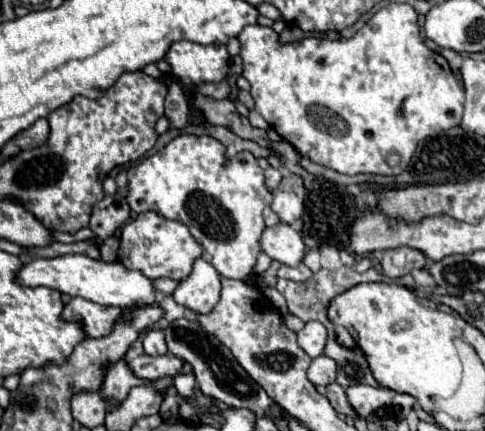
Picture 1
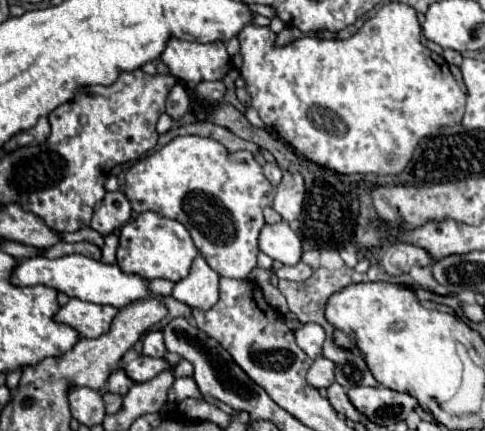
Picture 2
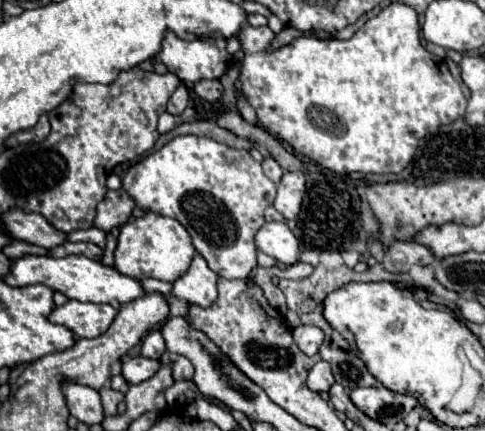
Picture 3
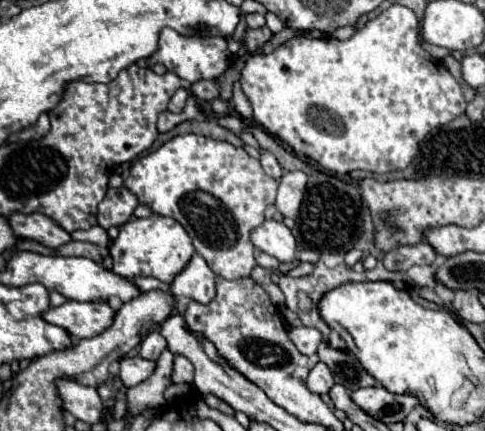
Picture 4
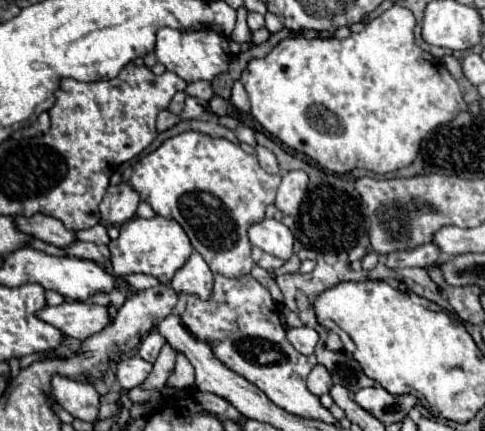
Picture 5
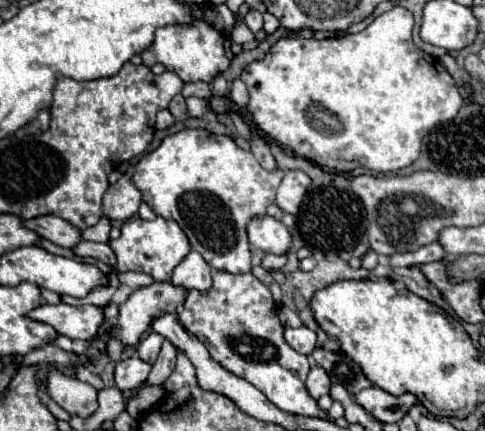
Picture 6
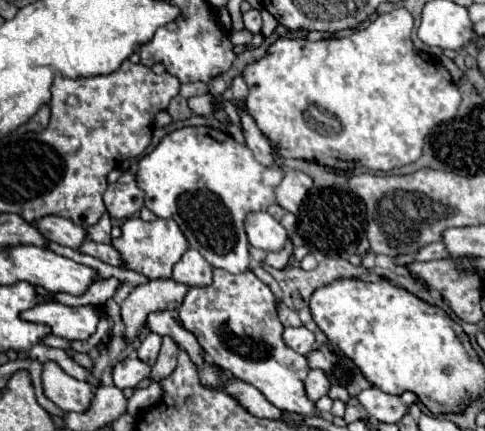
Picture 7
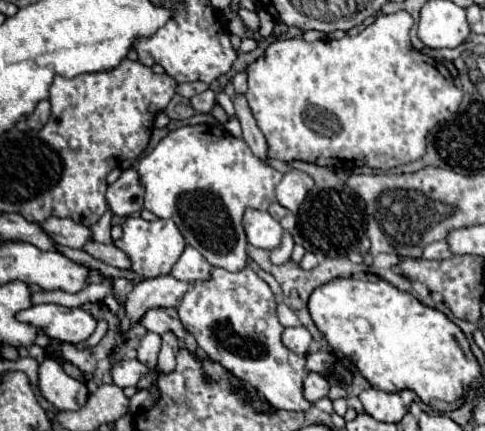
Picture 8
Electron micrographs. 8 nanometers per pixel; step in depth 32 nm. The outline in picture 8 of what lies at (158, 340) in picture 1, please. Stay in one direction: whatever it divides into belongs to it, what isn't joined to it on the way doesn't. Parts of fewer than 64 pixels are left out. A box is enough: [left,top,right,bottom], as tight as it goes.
[138,332,160,370]

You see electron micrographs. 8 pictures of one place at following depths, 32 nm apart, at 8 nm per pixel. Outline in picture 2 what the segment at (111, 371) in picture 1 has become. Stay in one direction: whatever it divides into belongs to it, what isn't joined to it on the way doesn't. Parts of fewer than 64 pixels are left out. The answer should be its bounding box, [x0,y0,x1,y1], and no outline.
[106,368,136,396]

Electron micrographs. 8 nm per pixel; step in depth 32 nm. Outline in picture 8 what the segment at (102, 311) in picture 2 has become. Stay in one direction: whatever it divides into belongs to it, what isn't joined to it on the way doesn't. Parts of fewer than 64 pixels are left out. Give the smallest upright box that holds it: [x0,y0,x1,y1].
[18,304,96,342]

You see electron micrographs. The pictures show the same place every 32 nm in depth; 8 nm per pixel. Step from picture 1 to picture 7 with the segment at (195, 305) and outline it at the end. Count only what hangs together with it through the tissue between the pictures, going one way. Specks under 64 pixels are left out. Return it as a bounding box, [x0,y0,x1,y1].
[172,248,212,288]

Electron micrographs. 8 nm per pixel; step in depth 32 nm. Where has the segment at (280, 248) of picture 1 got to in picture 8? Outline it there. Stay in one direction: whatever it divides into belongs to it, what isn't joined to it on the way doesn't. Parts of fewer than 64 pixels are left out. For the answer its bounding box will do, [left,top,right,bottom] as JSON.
[244,210,284,250]

